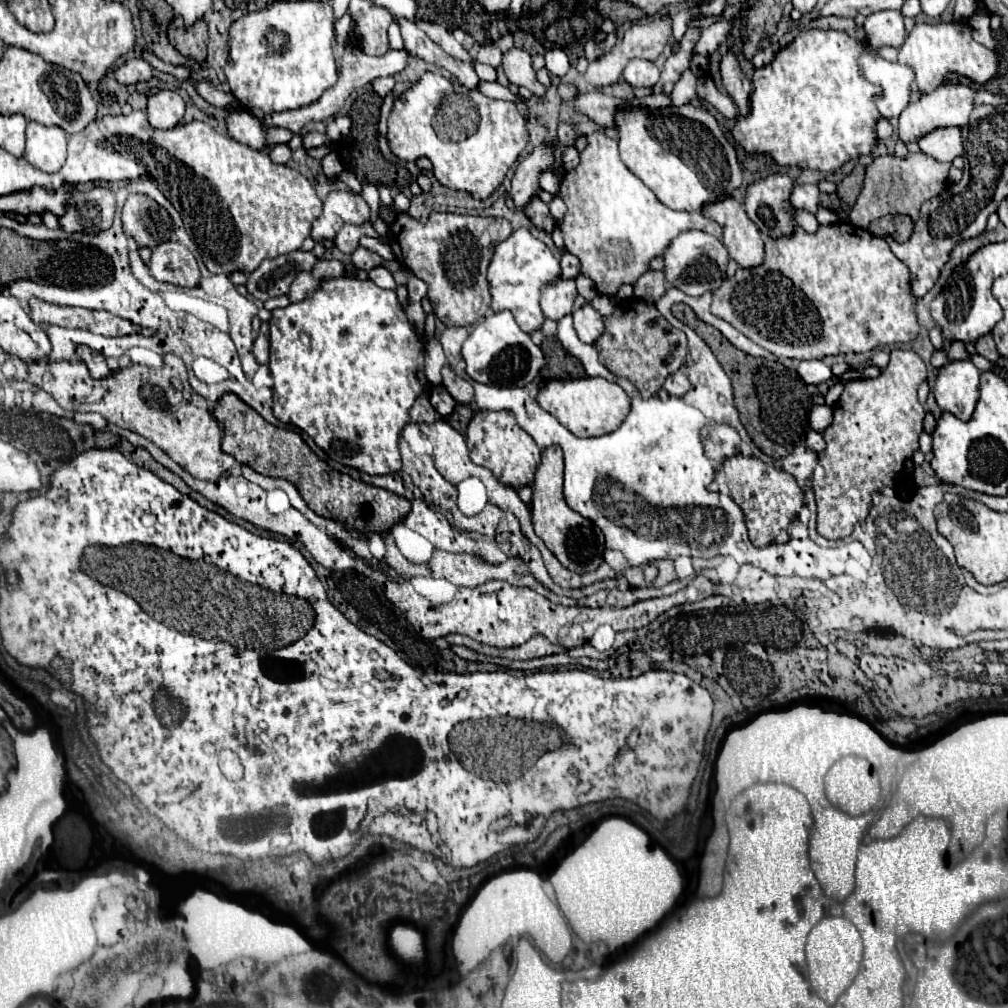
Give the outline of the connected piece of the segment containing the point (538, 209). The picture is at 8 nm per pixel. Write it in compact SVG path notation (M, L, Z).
M534 197L534 199L526 205L524 213L528 215L528 219L530 219L538 229L542 229L542 231L546 231L546 233L552 233L552 231L556 229L556 219L550 215L548 205L542 203L538 197Z

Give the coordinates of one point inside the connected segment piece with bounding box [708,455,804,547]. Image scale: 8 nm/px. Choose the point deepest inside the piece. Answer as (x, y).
(770, 498)

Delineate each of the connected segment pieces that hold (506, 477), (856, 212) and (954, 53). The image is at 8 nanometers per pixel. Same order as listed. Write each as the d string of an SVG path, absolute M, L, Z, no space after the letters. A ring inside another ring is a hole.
M478 411L468 425L466 443L470 459L476 465L490 469L494 477L502 481L502 485L520 489L534 483L534 473L540 465L540 449L534 439L516 423L510 411Z
M910 153L906 159L898 159L894 155L876 157L874 163L866 167L862 193L858 195L858 201L848 215L850 223L860 229L866 229L872 219L878 219L878 215L894 215L894 213L910 215L912 221L916 221L922 203L932 197L938 197L948 187L950 167L952 163L934 161L924 153Z
M942 21L936 25L918 23L906 37L904 45L900 47L898 63L914 69L916 73L914 89L920 89L922 93L932 93L942 83L942 77L948 73L956 73L974 83L984 85L998 71L998 59L994 51L986 49L984 45L972 39L972 27L968 23L954 23L954 21L950 23Z

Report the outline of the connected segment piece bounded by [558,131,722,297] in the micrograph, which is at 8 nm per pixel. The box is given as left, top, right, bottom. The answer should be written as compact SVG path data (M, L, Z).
M596 131L596 133L588 135L586 139L588 139L588 145L580 153L580 165L574 171L568 171L560 183L558 197L562 197L568 207L568 211L560 223L560 229L564 235L566 251L570 251L572 255L576 255L580 259L582 275L586 275L594 281L598 293L614 297L622 283L634 285L638 281L638 277L648 271L648 263L654 257L662 255L662 251L668 247L668 243L682 231L690 231L690 229L704 231L706 229L706 233L714 235L716 239L722 239L722 227L708 217L704 219L702 213L698 213L698 211L680 213L680 211L672 211L666 205L662 205L656 199L656 195L622 163L620 153L618 153L618 143L610 137L606 137L604 131Z

